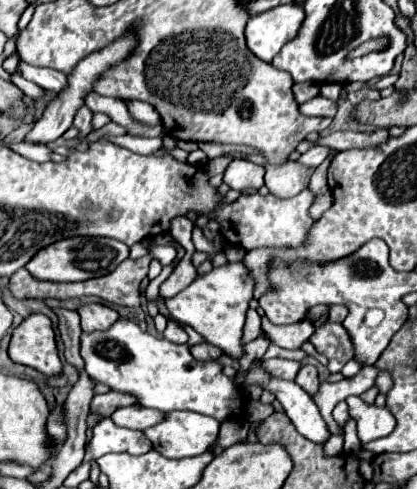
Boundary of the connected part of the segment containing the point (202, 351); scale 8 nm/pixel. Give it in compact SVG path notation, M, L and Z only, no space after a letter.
M197 344L197 346L191 346L191 354L197 358L197 360L219 360L223 356L223 350L213 346L213 344Z

